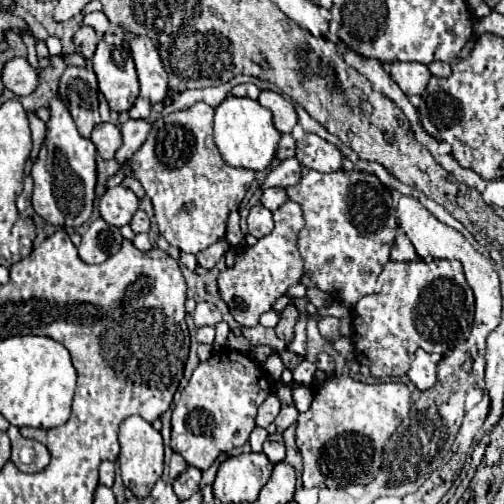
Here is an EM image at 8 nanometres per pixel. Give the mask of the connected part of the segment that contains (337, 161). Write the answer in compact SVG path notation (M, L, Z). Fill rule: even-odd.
M306 133L306 139L296 143L296 157L304 167L320 173L332 173L342 167L342 153L316 133Z

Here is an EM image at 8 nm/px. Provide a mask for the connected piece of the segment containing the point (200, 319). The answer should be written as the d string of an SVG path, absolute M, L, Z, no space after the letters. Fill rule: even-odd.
M198 303L196 305L196 311L194 311L194 323L196 323L196 327L216 325L218 321L222 321L222 315L220 315L220 311L218 311L216 305L212 305L212 303Z

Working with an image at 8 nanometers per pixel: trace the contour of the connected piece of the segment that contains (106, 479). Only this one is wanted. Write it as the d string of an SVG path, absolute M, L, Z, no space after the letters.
M112 461L100 463L100 483L106 487L112 487L114 483L114 463Z

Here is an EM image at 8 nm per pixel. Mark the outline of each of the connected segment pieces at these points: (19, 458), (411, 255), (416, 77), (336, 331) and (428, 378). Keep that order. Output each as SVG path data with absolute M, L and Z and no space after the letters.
M10 427L8 437L12 441L12 463L24 473L40 473L50 463L48 449L34 439L22 437L18 427Z
M398 233L396 235L396 241L392 245L390 259L394 259L394 261L416 261L418 259L414 245L410 243L410 239L404 233Z
M402 61L390 63L390 75L406 95L420 95L426 87L428 79L432 77L432 73L428 71L426 65L402 63Z
M322 317L318 321L318 329L326 339L336 339L340 335L340 321L336 317Z
M422 349L416 351L408 377L420 391L426 391L436 383L436 363L430 359L430 355L426 351L422 351Z

